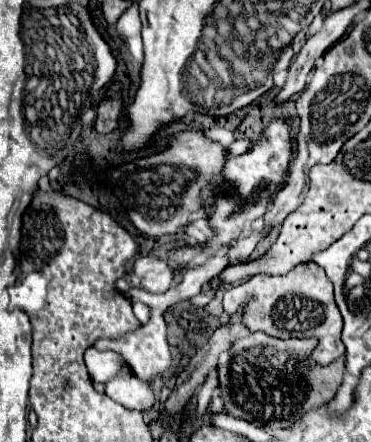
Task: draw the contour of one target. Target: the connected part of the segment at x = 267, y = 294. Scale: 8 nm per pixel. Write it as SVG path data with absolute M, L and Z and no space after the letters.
M311 261L293 267L285 275L253 275L249 281L225 291L223 309L229 315L235 315L241 309L243 311L243 325L249 331L263 331L263 333L267 333L271 337L279 337L279 339L291 339L291 337L309 339L309 337L315 337L319 343L311 353L311 361L315 361L317 365L329 365L345 353L345 347L341 345L343 319L341 319L341 313L339 313L339 309L333 301L333 285L325 277L325 271Z

